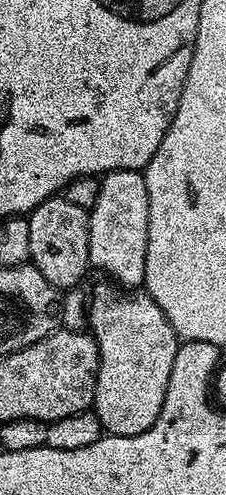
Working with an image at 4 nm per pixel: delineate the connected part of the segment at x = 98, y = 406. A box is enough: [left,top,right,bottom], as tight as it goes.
[88,286,180,436]

